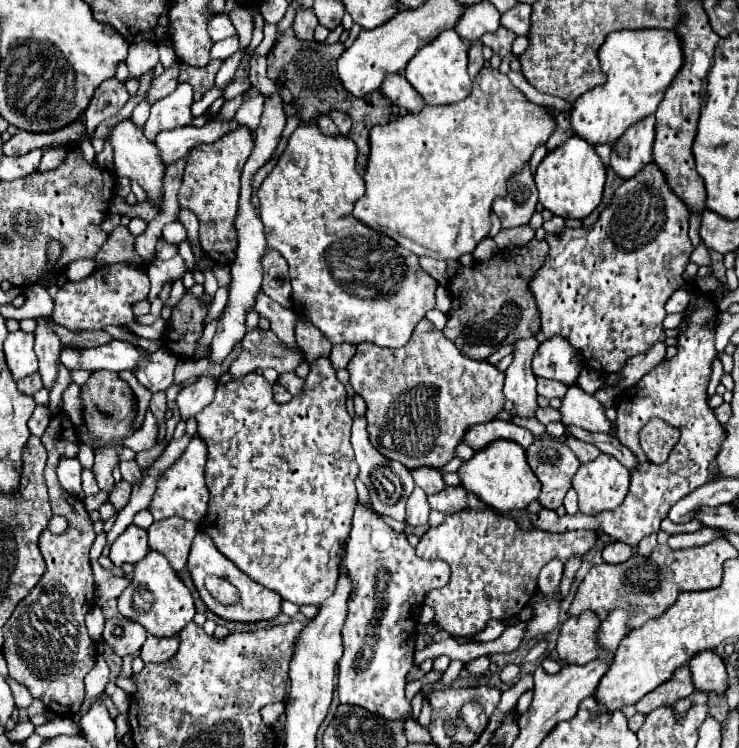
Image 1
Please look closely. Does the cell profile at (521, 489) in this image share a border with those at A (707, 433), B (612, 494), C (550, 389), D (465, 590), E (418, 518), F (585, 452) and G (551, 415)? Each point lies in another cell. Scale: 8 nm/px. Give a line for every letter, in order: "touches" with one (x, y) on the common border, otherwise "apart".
A: touches (512, 511)
B: apart
C: apart
D: touches (493, 509)
E: apart
F: apart
G: apart

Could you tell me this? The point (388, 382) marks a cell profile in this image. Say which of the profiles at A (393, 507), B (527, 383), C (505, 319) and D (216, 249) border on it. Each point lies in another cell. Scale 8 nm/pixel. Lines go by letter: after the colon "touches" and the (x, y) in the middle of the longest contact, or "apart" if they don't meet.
A: touches (379, 451)
B: touches (502, 386)
C: touches (460, 349)
D: apart

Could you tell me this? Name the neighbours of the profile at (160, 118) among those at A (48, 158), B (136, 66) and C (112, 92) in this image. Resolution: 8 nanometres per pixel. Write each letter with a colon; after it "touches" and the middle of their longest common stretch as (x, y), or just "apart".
A: apart
B: apart
C: apart

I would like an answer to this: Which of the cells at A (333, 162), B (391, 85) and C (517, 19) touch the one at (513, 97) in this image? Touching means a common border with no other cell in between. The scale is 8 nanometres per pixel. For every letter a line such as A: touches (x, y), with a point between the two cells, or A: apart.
A: touches (376, 229)
B: touches (418, 111)
C: apart

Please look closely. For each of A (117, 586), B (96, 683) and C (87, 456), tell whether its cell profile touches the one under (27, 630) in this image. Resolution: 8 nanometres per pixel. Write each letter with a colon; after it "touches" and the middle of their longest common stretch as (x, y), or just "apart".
A: touches (94, 582)
B: touches (86, 675)
C: touches (78, 449)

